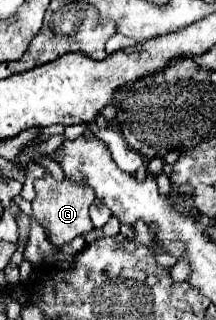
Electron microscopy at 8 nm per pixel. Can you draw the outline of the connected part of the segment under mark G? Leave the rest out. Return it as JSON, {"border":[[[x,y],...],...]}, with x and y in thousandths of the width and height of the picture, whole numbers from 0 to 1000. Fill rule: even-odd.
{"border":[[[218,547],[199,559],[162,559],[162,597],[171,616],[153,622],[153,672],[208,709],[227,753],[245,766],[301,766],[356,734],[431,716],[412,684],[412,641],[440,616],[421,591],[375,591],[375,578],[338,578],[319,559],[273,572],[236,547]]]}

